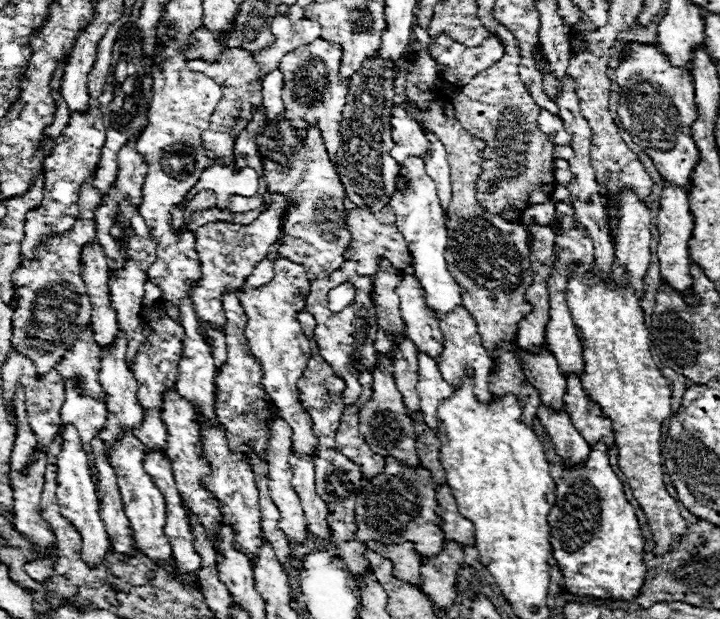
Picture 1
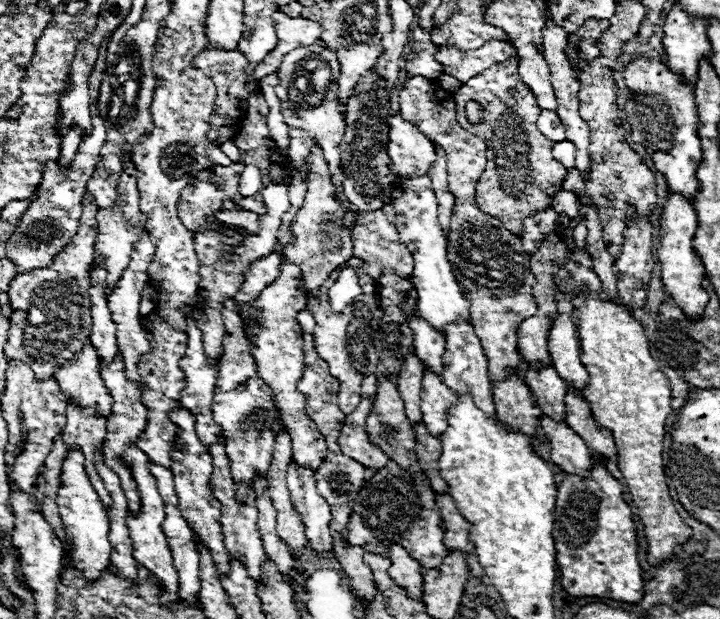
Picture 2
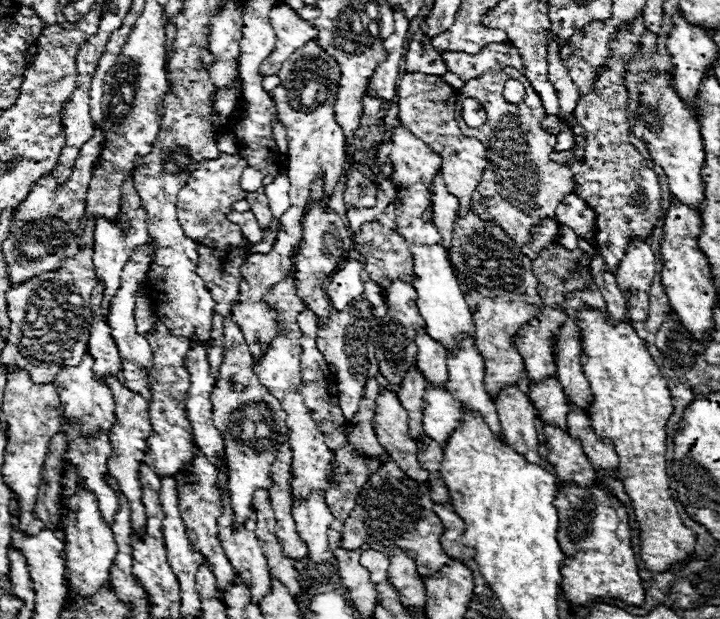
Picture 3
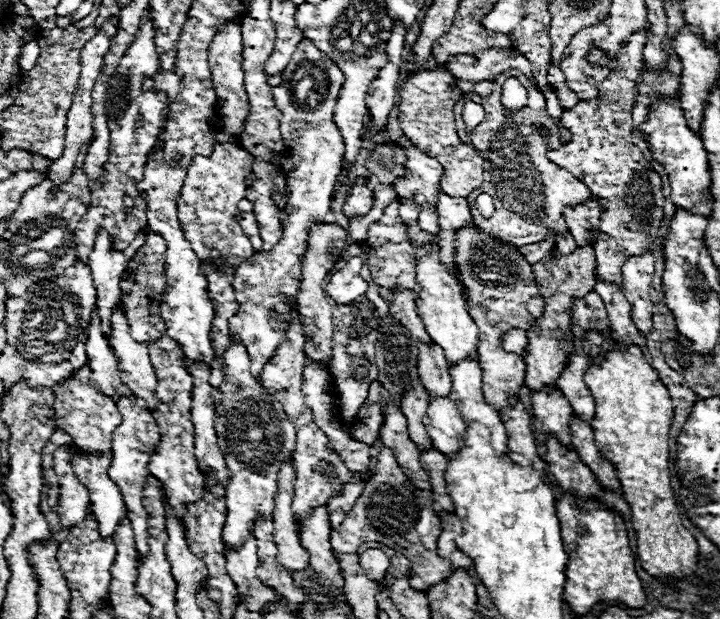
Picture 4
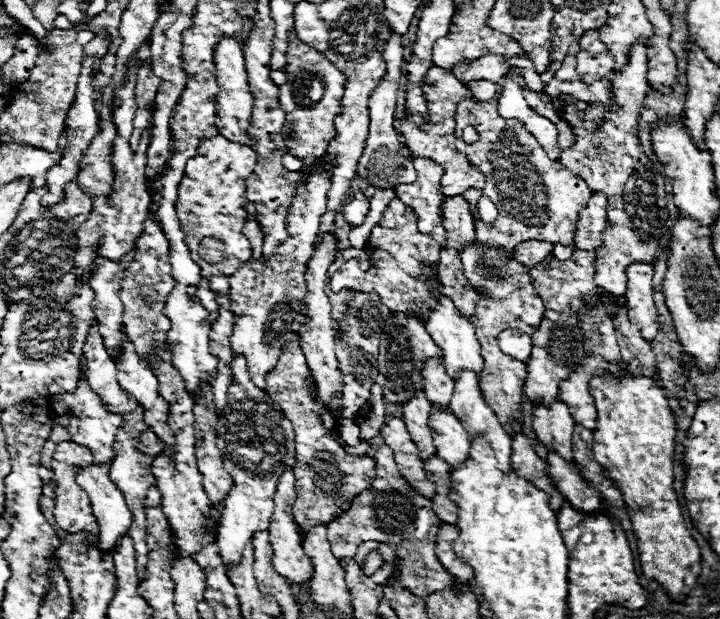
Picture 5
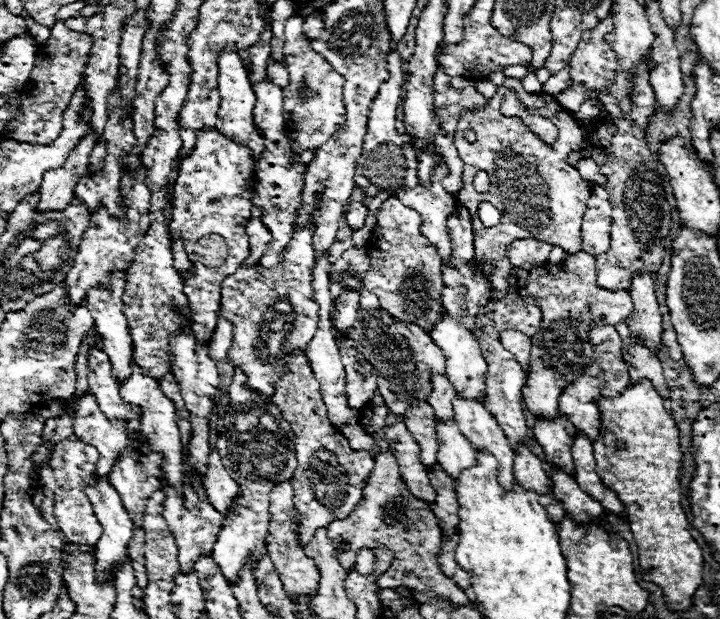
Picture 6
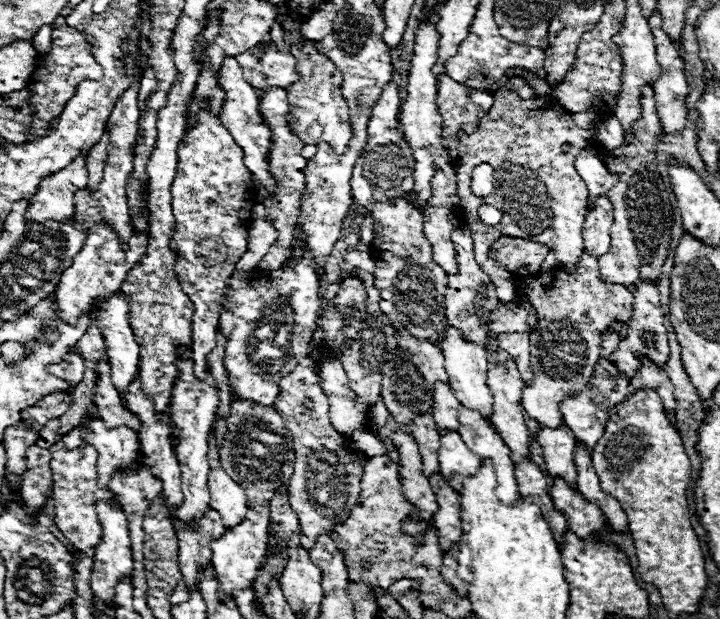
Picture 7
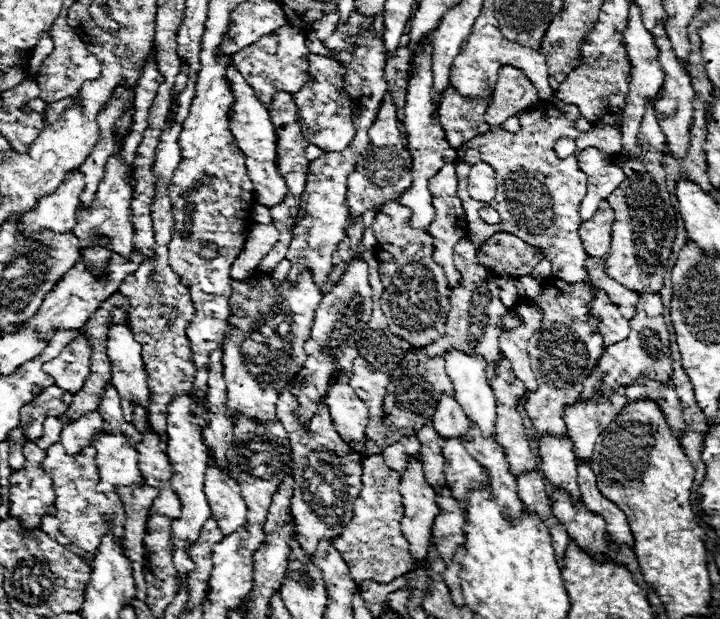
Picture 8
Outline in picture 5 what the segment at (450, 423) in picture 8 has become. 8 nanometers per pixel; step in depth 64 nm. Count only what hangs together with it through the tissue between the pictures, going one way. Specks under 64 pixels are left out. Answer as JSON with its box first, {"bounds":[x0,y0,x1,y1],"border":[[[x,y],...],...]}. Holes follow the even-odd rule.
{"bounds":[422,358,454,406],"border":[[[430,358],[422,366],[422,384],[426,398],[432,404],[448,406],[450,396],[454,392],[454,380],[448,376],[442,358]]]}

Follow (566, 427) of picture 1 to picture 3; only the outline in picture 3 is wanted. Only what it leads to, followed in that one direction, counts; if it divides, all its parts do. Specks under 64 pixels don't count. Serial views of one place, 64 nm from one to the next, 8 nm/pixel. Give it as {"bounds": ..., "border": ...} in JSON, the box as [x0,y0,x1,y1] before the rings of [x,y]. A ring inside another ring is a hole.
{"bounds":[544,424,596,486],"border":[[[544,424],[546,446],[550,450],[548,462],[554,466],[556,476],[562,482],[574,482],[582,486],[590,486],[594,482],[596,470],[588,462],[580,440],[572,438],[566,430]]]}

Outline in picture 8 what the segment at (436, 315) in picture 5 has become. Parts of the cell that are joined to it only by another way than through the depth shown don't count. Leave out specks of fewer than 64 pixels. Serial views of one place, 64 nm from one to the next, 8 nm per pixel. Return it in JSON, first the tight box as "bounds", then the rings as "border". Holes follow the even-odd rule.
{"bounds":[446,348,496,438],"border":[[[450,348],[446,352],[446,372],[454,384],[454,396],[462,406],[464,414],[484,432],[484,436],[494,438],[494,422],[496,422],[496,398],[486,378],[486,360],[476,352],[464,352]]]}

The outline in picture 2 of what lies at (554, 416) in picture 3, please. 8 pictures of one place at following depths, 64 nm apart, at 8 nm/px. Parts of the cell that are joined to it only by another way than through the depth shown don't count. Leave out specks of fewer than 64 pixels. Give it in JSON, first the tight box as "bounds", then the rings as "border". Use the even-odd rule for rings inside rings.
{"bounds":[526,364,566,420],"border":[[[554,364],[534,370],[534,368],[526,368],[526,384],[528,388],[534,392],[540,410],[554,418],[554,420],[564,420],[566,412],[564,412],[564,396],[566,396],[566,382],[558,376]]]}

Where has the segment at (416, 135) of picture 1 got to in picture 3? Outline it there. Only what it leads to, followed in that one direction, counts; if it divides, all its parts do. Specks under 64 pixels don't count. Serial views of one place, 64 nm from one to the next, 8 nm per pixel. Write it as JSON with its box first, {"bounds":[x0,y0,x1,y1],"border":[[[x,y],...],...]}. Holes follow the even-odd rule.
{"bounds":[388,120,442,186],"border":[[[398,120],[392,132],[392,150],[388,154],[388,162],[394,166],[394,184],[408,186],[424,180],[424,184],[430,186],[434,174],[440,170],[442,158],[436,152],[430,152],[428,144],[424,144]]]}

